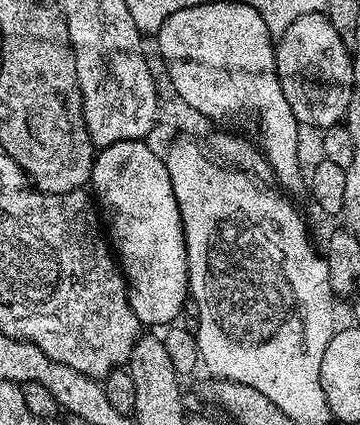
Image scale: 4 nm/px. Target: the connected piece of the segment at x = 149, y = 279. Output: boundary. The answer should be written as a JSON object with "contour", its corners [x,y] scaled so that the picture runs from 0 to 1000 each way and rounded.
{"contour":[[[344,329],[281,346],[261,365],[261,393],[244,438],[300,525],[300,569],[322,600],[339,652],[350,656],[350,694],[367,734],[378,734],[378,753],[406,772],[461,772],[522,720],[528,652],[500,489],[489,480],[489,452],[478,452],[461,374],[436,362],[411,336],[406,329]]]}

